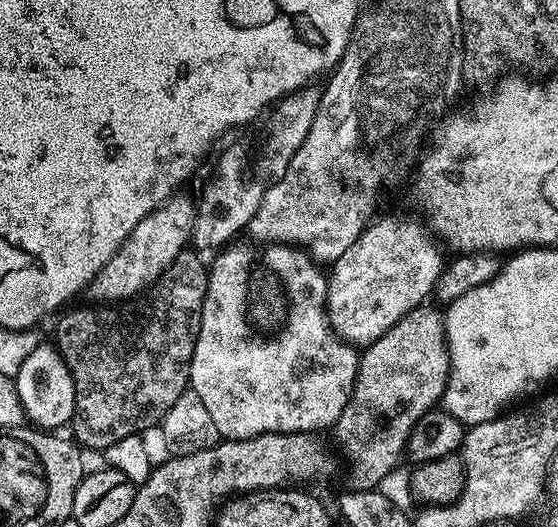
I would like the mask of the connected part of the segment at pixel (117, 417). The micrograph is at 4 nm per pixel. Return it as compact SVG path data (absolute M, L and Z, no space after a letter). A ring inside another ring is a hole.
M183 251L176 255L174 262L155 278L154 284L133 299L121 303L75 304L70 307L75 309L67 308L57 318L59 321L54 325L52 344L72 377L72 437L83 450L104 451L112 447L112 443L124 439L124 435L145 434L145 429L150 429L153 425L155 428L172 407L172 403L176 403L176 399L180 399L180 395L187 392L194 337L198 334L198 320L202 314L208 272L204 261L202 265L197 256L201 257L194 251Z

